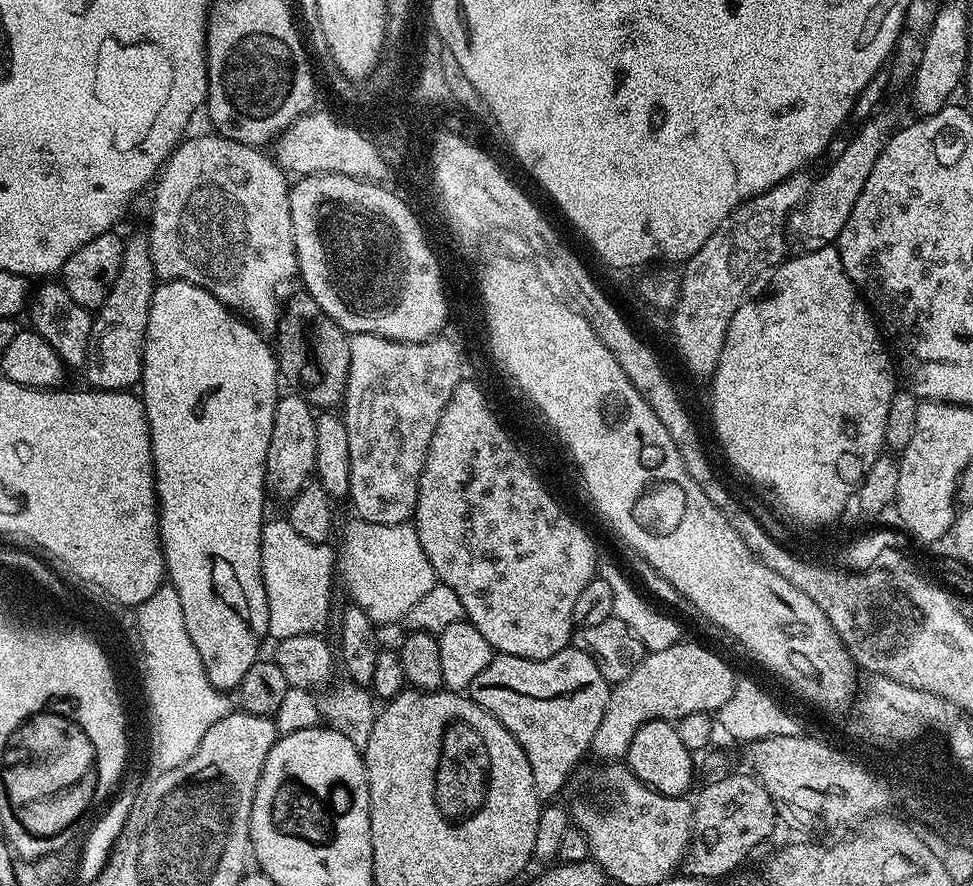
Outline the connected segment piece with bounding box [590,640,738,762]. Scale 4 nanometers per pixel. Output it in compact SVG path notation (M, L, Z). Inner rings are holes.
M681 640L673 644L672 646L668 646L668 648L664 648L664 650L658 650L648 653L645 653L642 662L638 664L634 668L634 673L630 674L630 677L623 680L623 682L613 685L613 688L609 691L606 713L602 716L602 723L598 726L597 733L594 734L594 738L592 739L592 747L591 753L595 756L595 754L601 759L602 762L618 762L621 761L628 753L630 742L633 740L634 734L637 730L644 725L648 721L654 720L667 720L669 722L677 722L680 719L688 716L688 714L706 712L713 713L719 711L719 708L722 706L726 706L726 702L730 697L734 694L734 690L736 689L738 683L738 676L735 676L732 673L732 668L727 664L726 661L723 660L722 657L718 656L716 653L712 652L710 649L696 643L696 642L687 642L687 640Z

